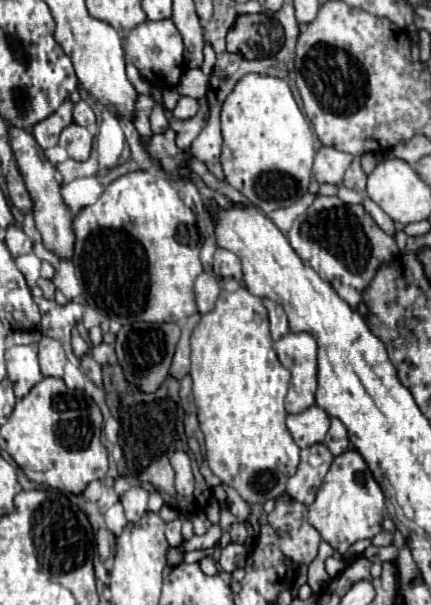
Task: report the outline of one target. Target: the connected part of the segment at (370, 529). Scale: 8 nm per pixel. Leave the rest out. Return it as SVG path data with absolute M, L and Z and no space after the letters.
M353 449L337 455L323 479L315 503L309 507L309 523L319 531L321 539L327 541L341 555L345 555L355 541L373 539L377 533L381 533L385 517L387 507L383 491L373 479L373 473L369 471L359 451Z

